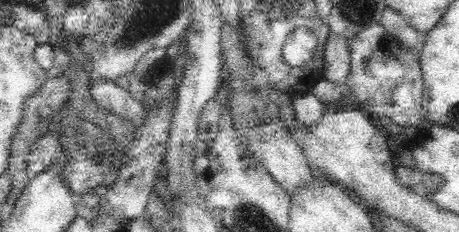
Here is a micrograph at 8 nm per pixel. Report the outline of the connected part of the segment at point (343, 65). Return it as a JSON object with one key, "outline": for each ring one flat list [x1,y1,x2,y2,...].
{"outline":[[330,31,324,47,324,82,342,83,349,76,349,39]]}

